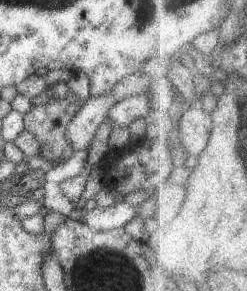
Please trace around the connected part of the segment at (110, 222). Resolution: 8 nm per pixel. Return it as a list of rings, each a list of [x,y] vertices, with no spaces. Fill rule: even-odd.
[[[133,202],[133,206],[128,204],[118,204],[114,208],[100,208],[99,206],[91,211],[82,210],[79,221],[90,229],[97,231],[109,231],[120,227],[127,228],[126,222],[130,218],[137,218],[141,215],[142,204]]]

